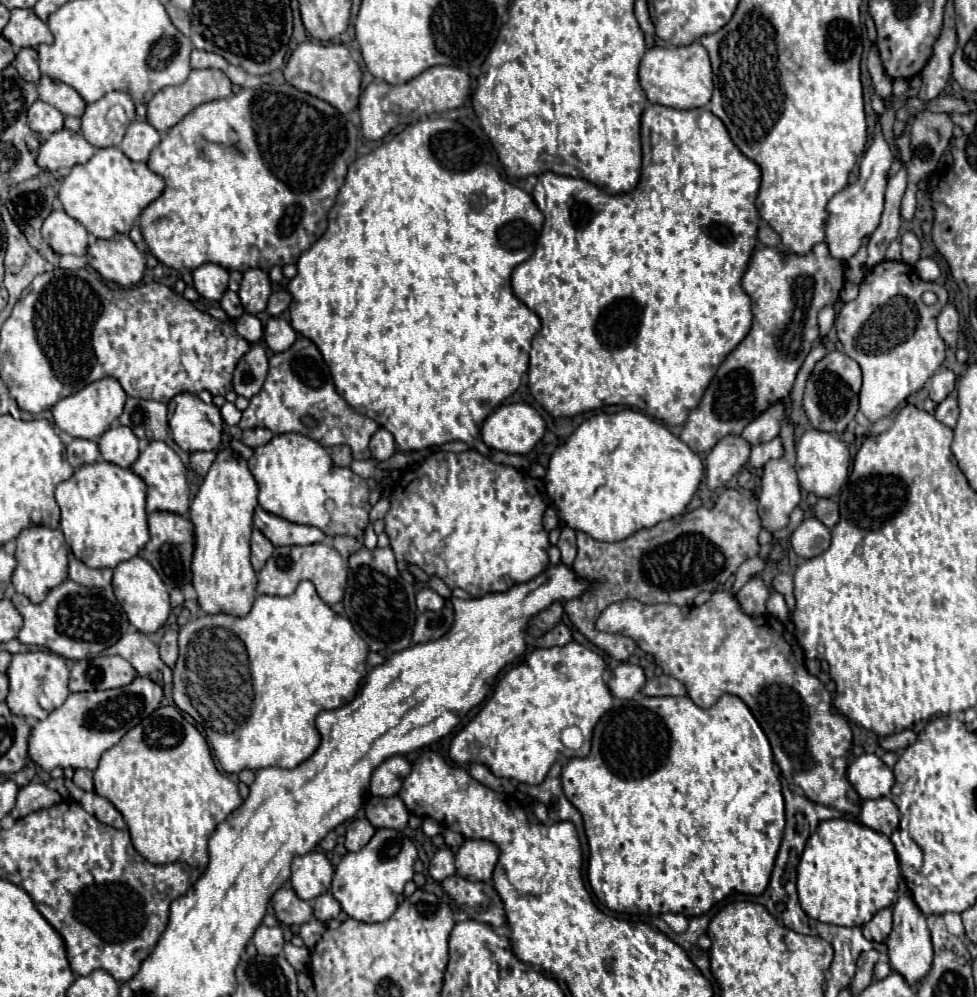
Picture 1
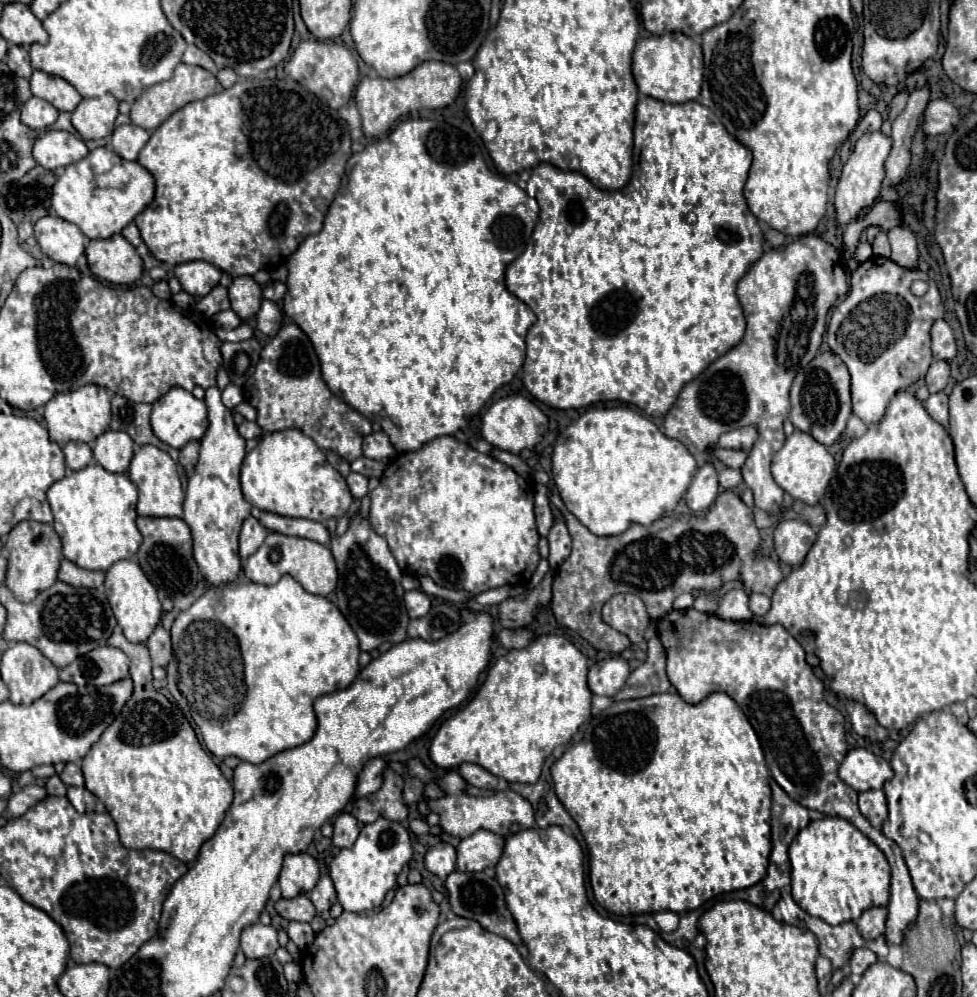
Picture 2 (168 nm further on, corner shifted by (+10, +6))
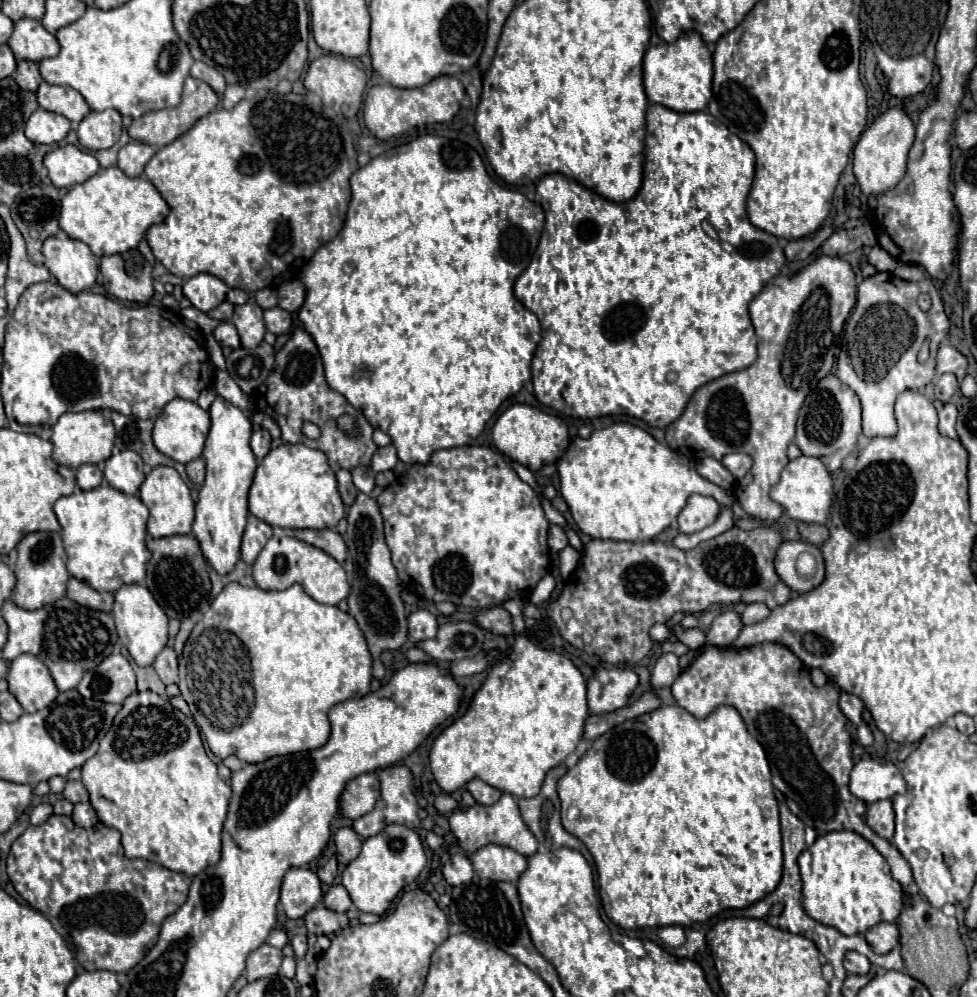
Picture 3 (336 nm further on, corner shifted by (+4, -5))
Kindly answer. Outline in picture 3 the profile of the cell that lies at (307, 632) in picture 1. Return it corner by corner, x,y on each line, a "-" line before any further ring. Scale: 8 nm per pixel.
230,582
226,584
226,588
214,598
214,602
210,604
210,610
204,614
204,618
194,626
184,652
182,652
182,660
180,660
180,694
182,698
188,702
192,716
200,728
200,732
204,732
204,738
212,750
214,756
218,758
226,758
230,754
238,756
244,762
262,762
274,756
284,756
284,754
294,754
294,752
304,752
304,750
314,750
326,744
328,736
330,736
330,720
328,720
328,710
344,700
358,700
364,698
370,692
370,682
372,682
372,656
366,644
366,638
362,634
362,630
358,628
354,616
350,616
348,612
338,610
336,606
326,606
326,604
318,604
314,598
310,598
300,584
292,584
290,588
276,592
276,590
262,590
258,586
248,588
242,586
238,582

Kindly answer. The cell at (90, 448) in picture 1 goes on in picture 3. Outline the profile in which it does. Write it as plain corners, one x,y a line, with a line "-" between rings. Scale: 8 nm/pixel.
84,464
76,470
76,480
78,480
78,486
82,490
92,490
96,486
102,484
104,480
104,474
102,474
102,468
96,466
96,464

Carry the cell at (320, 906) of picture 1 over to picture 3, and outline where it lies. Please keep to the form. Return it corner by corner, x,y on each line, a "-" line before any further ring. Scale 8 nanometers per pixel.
334,884
324,896
324,906
334,912
348,912
348,908
352,906
348,890
342,884

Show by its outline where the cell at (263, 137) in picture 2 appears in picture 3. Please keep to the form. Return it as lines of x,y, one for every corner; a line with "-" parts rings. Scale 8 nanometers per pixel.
260,92
254,94
252,98
244,98
242,102
236,104
232,110
216,108
208,116
200,118
186,134
176,138
172,144
160,148
152,160
146,164
146,176
148,180
156,186
156,190
162,194
162,198
170,206
170,214
164,220
164,226
150,226
146,232
146,240
152,248
152,254
156,256
158,262
162,262
172,274
180,278
190,278
200,272
210,272
212,276
218,276
220,280
226,280
230,288
240,288
248,294
254,294
256,290
262,288
278,288
278,284
292,280
300,274
302,266
314,256
314,252
332,240
344,226
346,220
346,210
350,202
350,176
358,170
356,162
356,150
352,144
352,134
346,128
340,128
332,118
322,108
320,98
314,98
314,94
276,94
272,96

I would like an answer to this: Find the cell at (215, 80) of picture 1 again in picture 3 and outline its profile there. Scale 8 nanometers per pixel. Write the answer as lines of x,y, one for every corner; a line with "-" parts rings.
192,76
186,78
184,84
184,100
176,106
176,108
166,108
166,110
158,110
158,112
148,112
144,116
140,116
138,120
134,120
128,128
128,134
132,140
150,144
150,146
166,146
170,142
174,142
178,136
182,136
184,132
188,132
202,116
206,116
208,112
212,112
218,104
218,96
216,92
202,80
196,80

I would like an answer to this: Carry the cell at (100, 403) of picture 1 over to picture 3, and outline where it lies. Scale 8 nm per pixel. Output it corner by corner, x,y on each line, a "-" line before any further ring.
98,410
66,412
52,426
52,438
50,438
50,442
54,444
52,460
56,464
60,464
60,466
78,468
82,464
100,464
100,462
106,462
110,458
110,454
112,454
112,446
114,446
114,426

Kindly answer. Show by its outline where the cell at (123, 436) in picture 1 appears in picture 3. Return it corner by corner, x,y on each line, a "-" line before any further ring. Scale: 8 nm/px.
122,450
104,464
104,478
114,490
134,496
144,482
144,464
136,452

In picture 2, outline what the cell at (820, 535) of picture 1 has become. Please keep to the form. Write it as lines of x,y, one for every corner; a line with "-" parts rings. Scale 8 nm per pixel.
786,519
774,531
774,549
782,563
800,565
816,541
816,531
802,519

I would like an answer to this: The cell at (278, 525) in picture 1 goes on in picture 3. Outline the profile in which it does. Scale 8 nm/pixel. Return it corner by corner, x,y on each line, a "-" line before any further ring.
296,530
298,540
306,540
306,544
314,544
316,548
322,548
326,554
334,556
340,564
344,564
348,548
342,540
342,536
336,530

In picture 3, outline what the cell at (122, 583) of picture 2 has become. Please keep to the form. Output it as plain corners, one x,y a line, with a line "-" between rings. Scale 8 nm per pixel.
144,584
122,586
114,596
116,600
112,616
122,644
128,648
138,666
150,666
168,642
168,616
162,612
162,608
158,608
158,602
154,596
150,596
150,592
146,592

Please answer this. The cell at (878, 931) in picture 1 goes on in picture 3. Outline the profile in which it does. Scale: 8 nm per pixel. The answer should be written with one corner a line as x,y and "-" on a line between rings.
880,922
866,932
866,940
876,954
886,954
898,944
898,926
892,922

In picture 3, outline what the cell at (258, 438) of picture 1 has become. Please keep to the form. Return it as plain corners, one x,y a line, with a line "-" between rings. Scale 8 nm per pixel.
256,430
252,434
252,450
254,450
254,454
256,454
258,460
262,460
268,454
270,442
272,442
272,436
270,436
268,430

